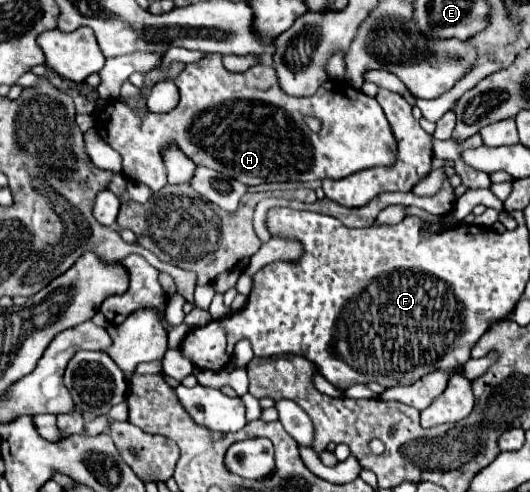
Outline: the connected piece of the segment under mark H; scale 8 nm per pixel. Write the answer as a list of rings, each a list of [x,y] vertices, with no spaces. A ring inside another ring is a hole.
[[[211,53],[197,63],[189,63],[175,79],[175,85],[179,85],[181,101],[169,113],[149,113],[145,119],[139,119],[127,105],[107,103],[95,115],[97,133],[123,157],[125,177],[145,183],[151,191],[157,191],[167,183],[167,169],[161,159],[161,151],[169,143],[177,145],[195,165],[215,169],[245,185],[261,185],[267,181],[337,181],[369,167],[393,165],[395,161],[395,137],[381,105],[373,97],[367,97],[359,89],[351,87],[347,81],[329,79],[311,97],[291,97],[279,87],[277,75],[269,65],[253,65],[245,73],[229,73],[221,63],[221,55]],[[303,115],[319,117],[323,123],[321,131],[307,131]]]

